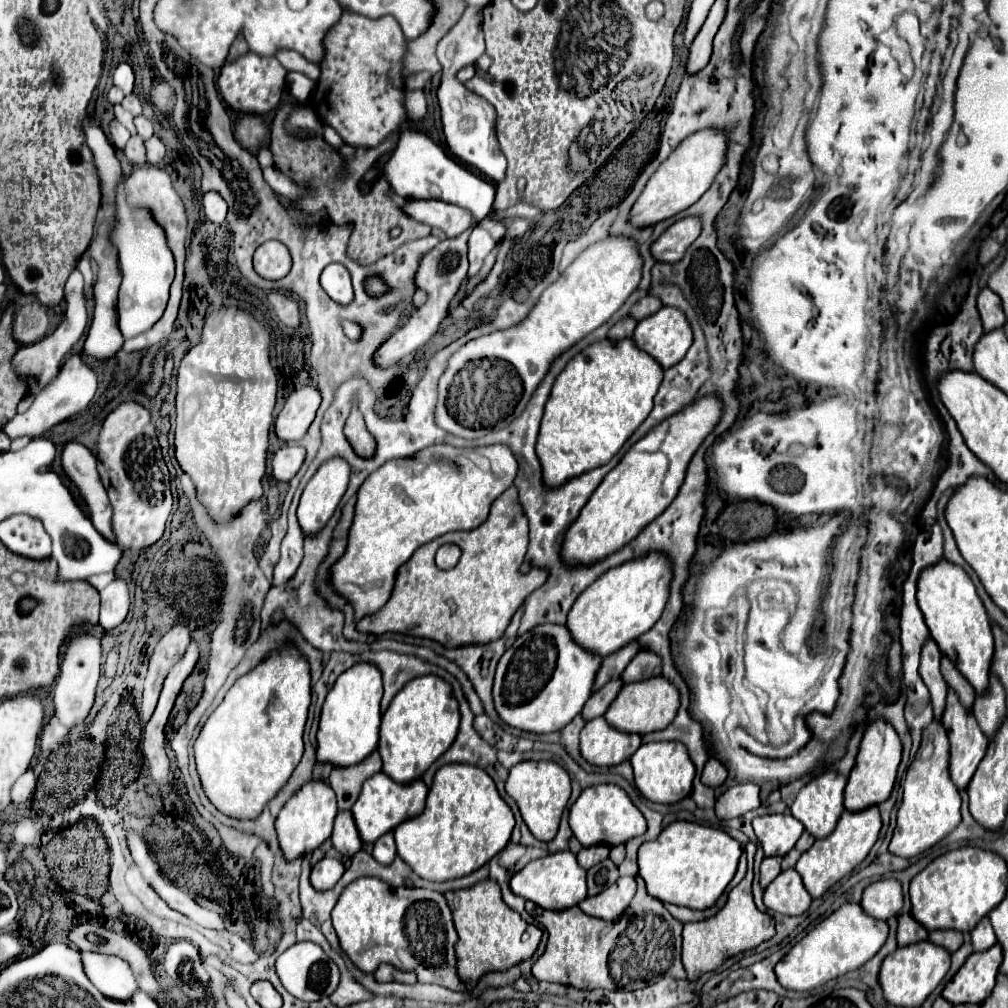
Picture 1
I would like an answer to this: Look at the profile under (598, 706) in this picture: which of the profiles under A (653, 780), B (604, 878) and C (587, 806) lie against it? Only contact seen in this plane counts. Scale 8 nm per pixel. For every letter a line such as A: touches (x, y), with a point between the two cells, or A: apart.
A: apart
B: apart
C: apart

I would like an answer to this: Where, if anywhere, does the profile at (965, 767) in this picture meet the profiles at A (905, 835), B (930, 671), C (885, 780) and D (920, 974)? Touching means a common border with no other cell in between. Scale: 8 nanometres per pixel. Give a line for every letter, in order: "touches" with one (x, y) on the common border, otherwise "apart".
A: touches (948, 755)
B: touches (945, 704)
C: apart
D: apart

